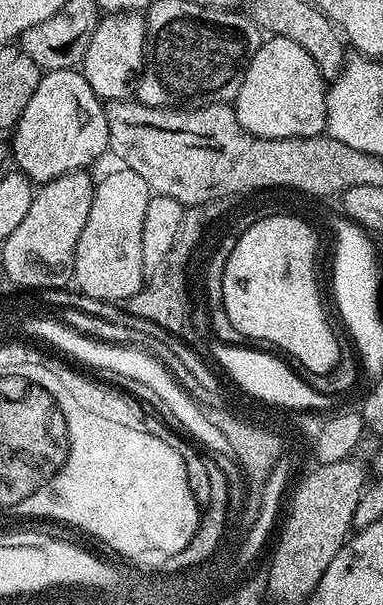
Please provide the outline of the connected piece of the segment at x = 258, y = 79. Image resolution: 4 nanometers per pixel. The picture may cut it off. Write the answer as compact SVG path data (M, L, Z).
M271 36L253 56L233 109L241 125L257 138L312 138L327 128L327 86L301 44Z

